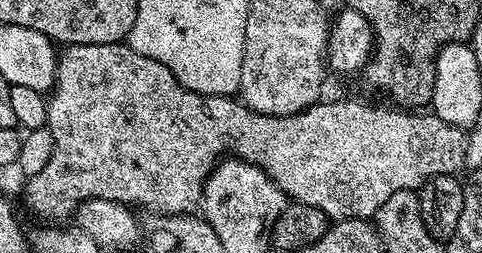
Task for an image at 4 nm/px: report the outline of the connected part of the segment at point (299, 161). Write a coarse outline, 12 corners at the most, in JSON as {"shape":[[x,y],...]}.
{"shape":[[126,42],[56,62],[24,204],[195,213],[225,154],[362,220],[464,168],[435,114],[203,96]]}

